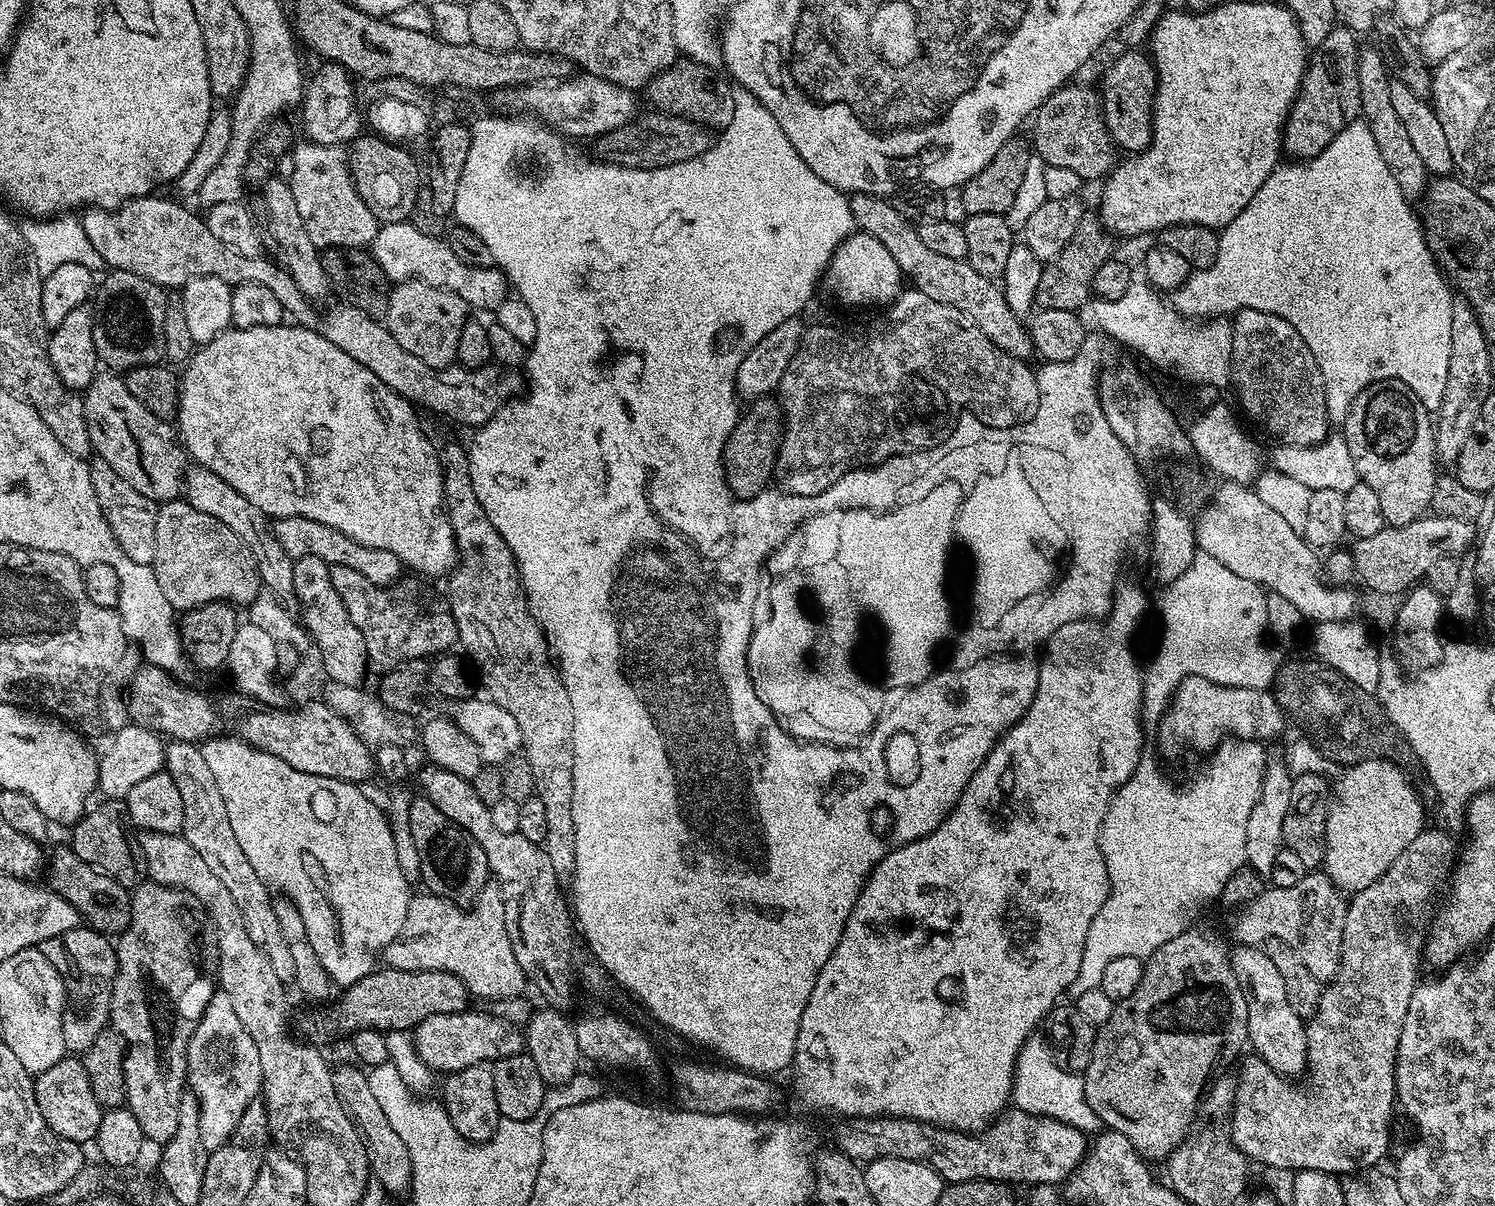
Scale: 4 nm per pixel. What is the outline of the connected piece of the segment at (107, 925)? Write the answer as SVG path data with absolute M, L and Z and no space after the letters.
M68 846L58 849L53 856L51 853L46 864L47 872L49 880L47 883L52 891L66 898L74 906L76 913L82 917L87 927L105 934L119 934L124 931L124 927L130 922L132 909L130 892L125 885L94 870L94 866L82 862L82 858L78 858L78 854L74 854Z

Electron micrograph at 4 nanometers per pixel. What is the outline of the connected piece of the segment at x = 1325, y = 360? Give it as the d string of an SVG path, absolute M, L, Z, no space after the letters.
M1357 118L1347 124L1336 135L1334 142L1313 160L1277 164L1270 178L1262 182L1262 190L1258 190L1258 194L1250 198L1250 206L1246 206L1246 210L1242 210L1242 214L1238 214L1238 218L1220 232L1220 249L1215 262L1208 268L1193 271L1190 279L1171 293L1170 303L1185 318L1216 318L1216 326L1218 318L1228 314L1224 312L1235 314L1244 308L1284 318L1298 330L1318 362L1322 378L1325 379L1328 418L1333 425L1343 425L1354 398L1358 398L1362 390L1366 390L1371 384L1377 384L1379 380L1401 380L1418 397L1422 406L1430 410L1439 409L1446 390L1446 376L1450 370L1454 292L1424 241L1424 229L1417 213L1416 216L1412 213L1412 208L1413 205L1404 197L1402 190L1398 190L1398 182L1394 182L1394 174L1390 174L1390 166L1386 166L1386 158L1382 158L1382 150L1378 150L1378 142L1374 142L1370 126L1363 119Z

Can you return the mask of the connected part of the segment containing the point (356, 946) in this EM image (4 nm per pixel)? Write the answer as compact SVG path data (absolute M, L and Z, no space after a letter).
M235 735L224 736L221 740L209 738L203 741L202 747L204 757L210 766L210 771L214 774L214 782L218 782L218 790L222 790L222 802L226 806L226 814L230 818L230 830L234 830L234 838L238 840L238 846L242 846L242 854L246 854L250 864L257 871L258 878L273 889L281 888L280 892L296 904L298 914L302 916L302 922L306 926L306 934L310 938L310 946L318 954L322 966L327 970L328 975L332 977L337 985L347 986L358 982L366 974L374 971L371 952L383 950L388 947L390 941L395 936L399 936L402 926L406 922L406 910L410 899L408 892L408 880L404 877L402 861L396 853L396 844L392 826L385 815L385 809L379 804L376 805L366 793L360 784L351 784L348 780L339 780L338 778L328 778L326 776L315 776L294 770L286 766L274 754L263 752L257 748L251 748L243 740Z

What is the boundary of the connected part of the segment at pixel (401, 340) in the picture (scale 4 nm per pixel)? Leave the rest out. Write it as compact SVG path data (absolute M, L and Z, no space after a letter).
M421 280L397 283L388 293L386 327L394 334L394 342L431 368L447 368L456 360L462 326L469 316L469 306L458 294Z

